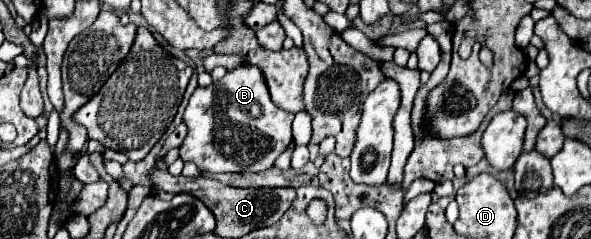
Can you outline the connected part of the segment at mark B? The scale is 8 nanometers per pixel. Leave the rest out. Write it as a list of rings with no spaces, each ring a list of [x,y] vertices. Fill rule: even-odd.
[[[237,66],[233,70],[227,70],[227,74],[213,82],[207,88],[197,88],[185,108],[183,122],[187,124],[189,132],[185,142],[181,144],[181,158],[185,162],[197,164],[201,172],[263,172],[273,166],[277,156],[291,144],[291,122],[293,114],[277,108],[271,98],[267,84],[261,76],[261,70],[255,66]]]

